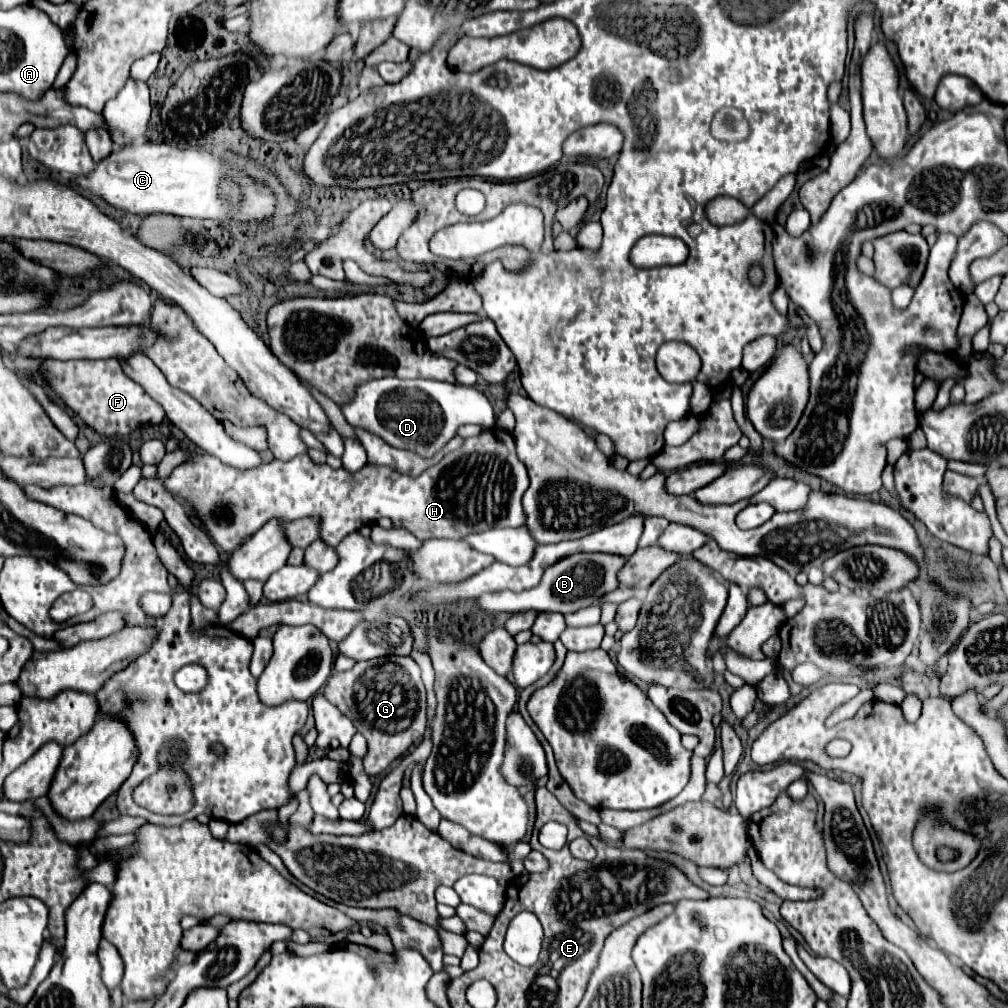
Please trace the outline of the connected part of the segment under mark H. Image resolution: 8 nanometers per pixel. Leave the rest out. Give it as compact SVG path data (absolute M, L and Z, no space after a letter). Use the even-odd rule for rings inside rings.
M489 428L479 436L467 438L463 448L447 454L437 466L427 468L417 478L375 464L367 464L359 472L347 472L345 468L333 470L327 464L313 464L313 460L307 454L287 462L273 460L269 464L261 464L259 468L251 468L251 470L231 468L213 456L195 456L191 462L177 466L173 474L163 480L163 486L169 492L187 500L191 506L195 506L197 516L203 522L203 528L211 534L211 538L221 548L231 552L245 538L249 538L263 524L267 524L267 520L271 518L297 520L305 516L319 516L319 540L323 540L331 548L335 548L335 544L339 544L347 534L359 530L361 526L377 522L383 516L391 518L395 528L405 528L419 540L463 538L471 532L485 532L489 528L505 528L505 526L517 528L525 522L521 498L529 488L529 476L525 464L515 454L513 436L503 430Z

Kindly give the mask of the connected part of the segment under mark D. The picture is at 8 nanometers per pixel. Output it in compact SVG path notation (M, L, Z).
M395 376L369 380L357 388L351 404L341 406L347 422L367 428L395 448L411 448L423 458L435 456L465 424L495 426L489 400L473 386L447 384L439 380L401 380Z

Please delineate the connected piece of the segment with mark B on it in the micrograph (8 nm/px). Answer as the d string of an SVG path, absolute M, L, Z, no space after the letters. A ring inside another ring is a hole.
M573 554L569 558L559 560L557 564L549 566L543 574L543 580L539 586L523 590L523 592L495 592L495 594L483 594L477 598L477 604L485 612L523 612L523 610L537 610L537 612L575 612L579 608L597 604L599 598L615 588L619 588L617 572L623 568L627 560L613 554Z

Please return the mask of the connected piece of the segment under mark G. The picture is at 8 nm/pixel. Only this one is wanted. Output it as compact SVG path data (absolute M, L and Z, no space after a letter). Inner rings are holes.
M383 656L357 662L347 672L333 672L323 690L325 698L349 716L355 728L367 738L363 770L377 776L389 769L394 760L425 734L427 728L427 690L419 666L409 656Z

